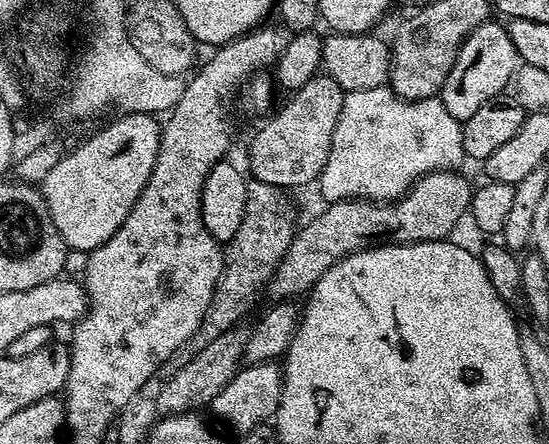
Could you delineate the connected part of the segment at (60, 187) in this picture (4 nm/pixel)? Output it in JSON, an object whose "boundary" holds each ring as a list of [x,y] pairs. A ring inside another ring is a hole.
{"boundary":[[[128,113],[115,118],[83,145],[63,155],[42,180],[42,197],[67,250],[89,251],[112,239],[136,199],[140,199],[156,163],[162,138],[159,122],[154,122],[157,120],[149,113]]]}

